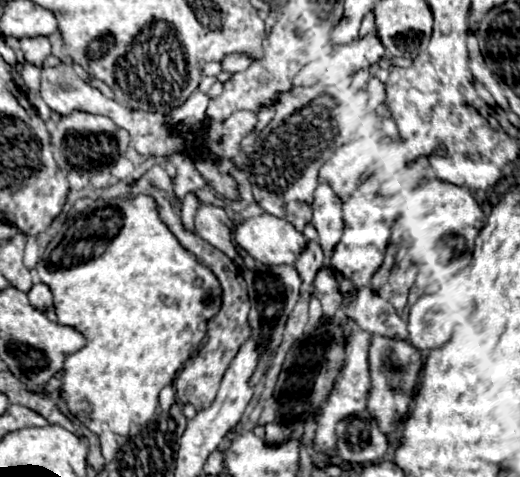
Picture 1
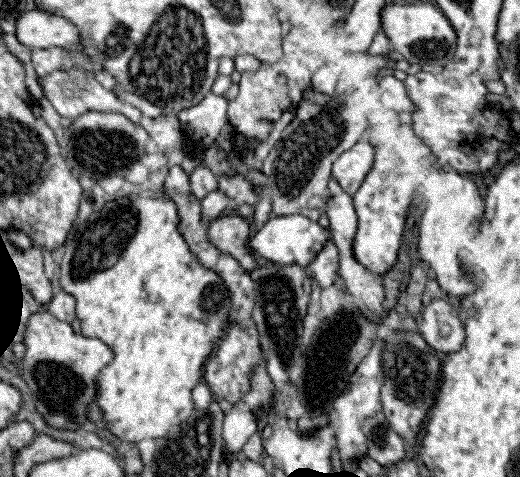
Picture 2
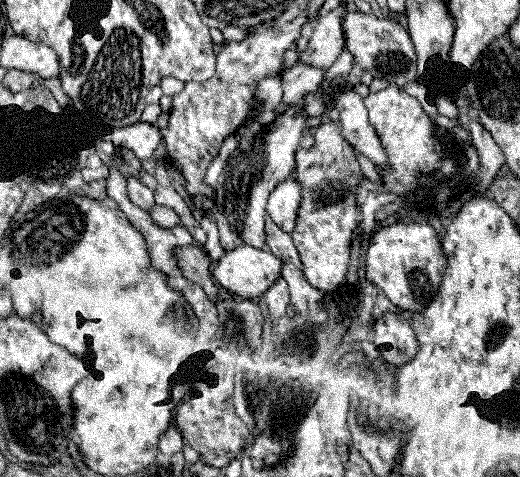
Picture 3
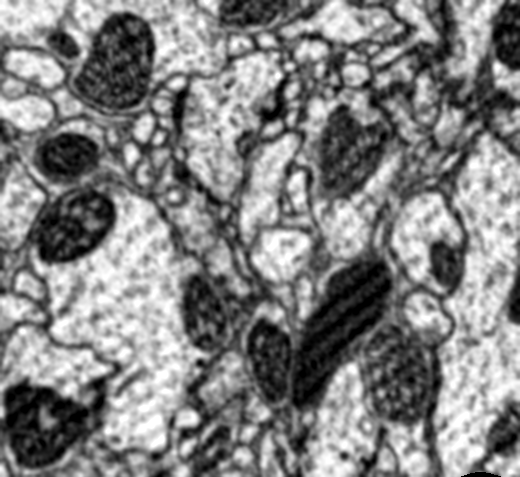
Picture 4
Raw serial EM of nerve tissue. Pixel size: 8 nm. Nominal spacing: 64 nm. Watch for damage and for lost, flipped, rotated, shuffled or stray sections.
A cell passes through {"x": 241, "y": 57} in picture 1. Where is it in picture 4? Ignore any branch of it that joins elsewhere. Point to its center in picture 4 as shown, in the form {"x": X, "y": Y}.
{"x": 178, "y": 84}

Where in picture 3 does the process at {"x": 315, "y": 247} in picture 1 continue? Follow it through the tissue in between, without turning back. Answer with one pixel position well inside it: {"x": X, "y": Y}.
{"x": 277, "y": 299}

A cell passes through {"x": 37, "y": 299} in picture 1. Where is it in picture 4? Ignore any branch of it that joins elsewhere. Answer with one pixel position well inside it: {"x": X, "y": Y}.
{"x": 26, "y": 284}

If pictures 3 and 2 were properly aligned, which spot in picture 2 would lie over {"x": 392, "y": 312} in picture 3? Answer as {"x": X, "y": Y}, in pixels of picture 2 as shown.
{"x": 440, "y": 298}

